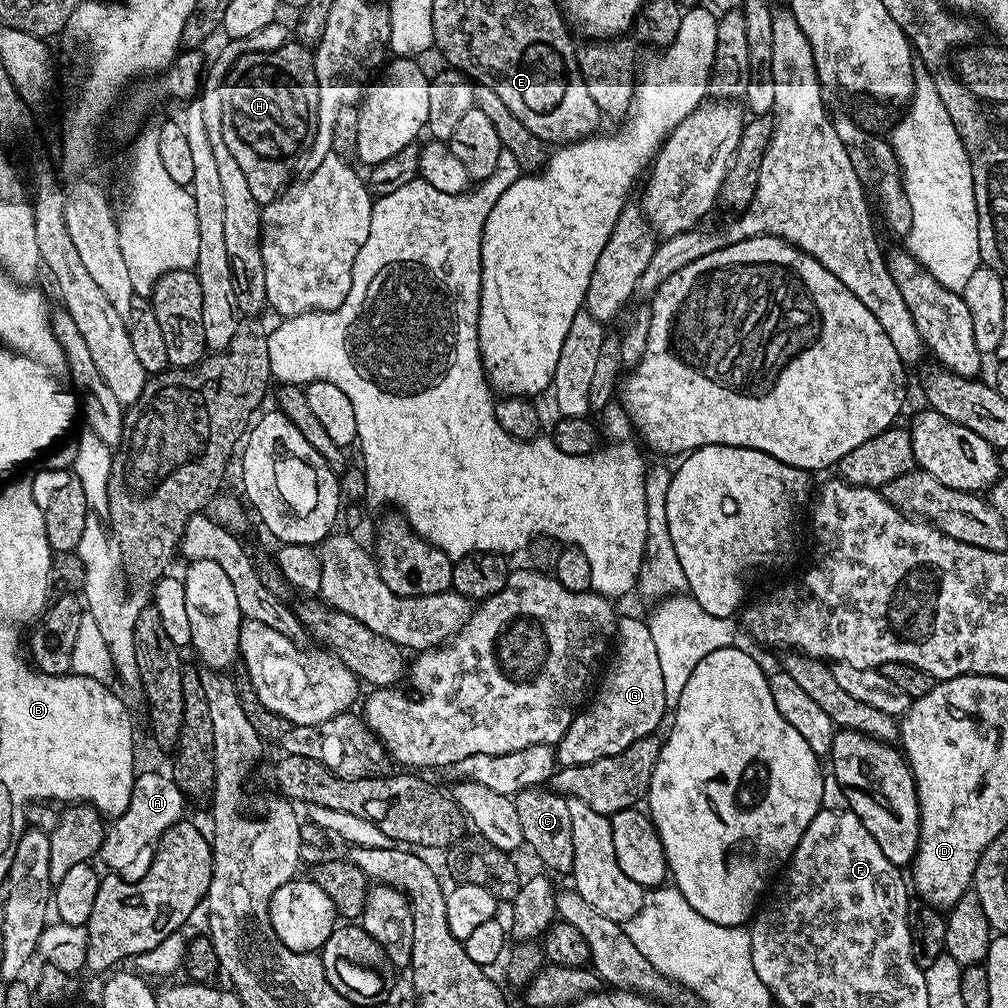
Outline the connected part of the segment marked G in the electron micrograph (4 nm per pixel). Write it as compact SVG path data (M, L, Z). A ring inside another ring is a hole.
M621 615L616 622L616 634L614 637L614 652L616 648L616 657L612 660L613 672L605 678L600 684L600 689L596 692L596 697L589 699L586 706L581 707L575 718L570 722L570 726L566 730L566 734L560 739L559 744L555 745L556 759L565 768L573 768L579 764L589 764L594 762L598 758L606 758L607 756L613 756L614 754L622 754L622 750L626 750L626 746L630 746L638 738L646 738L647 736L653 735L657 731L656 727L664 720L664 715L669 711L666 706L666 685L662 683L662 666L658 662L658 649L654 647L654 634L650 634L648 629L648 620L642 618L639 620L636 616L624 616Z

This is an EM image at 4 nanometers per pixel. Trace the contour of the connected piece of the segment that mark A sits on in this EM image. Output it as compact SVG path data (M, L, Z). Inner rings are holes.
M141 771L132 787L130 806L126 806L124 813L107 825L98 860L108 867L111 875L121 876L123 880L141 880L146 870L150 870L152 854L162 834L166 834L166 830L170 830L170 826L179 820L185 819L184 803L184 791L173 782L171 775Z

